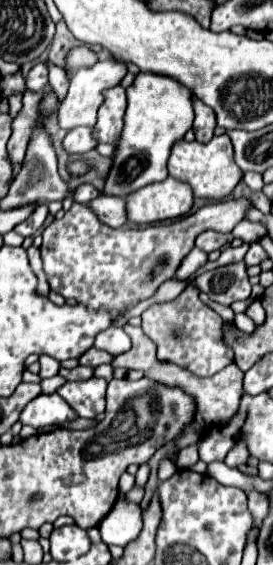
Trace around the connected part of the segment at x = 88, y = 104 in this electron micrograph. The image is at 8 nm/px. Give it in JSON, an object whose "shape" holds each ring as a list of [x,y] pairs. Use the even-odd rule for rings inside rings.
{"shape":[[[115,58],[95,62],[93,66],[87,66],[87,68],[79,68],[71,78],[71,86],[69,86],[67,98],[59,104],[59,124],[61,124],[61,128],[73,130],[77,126],[95,126],[97,110],[105,100],[103,92],[109,90],[109,88],[119,86],[119,82],[123,80],[125,74],[127,74],[125,62],[119,62]]]}

